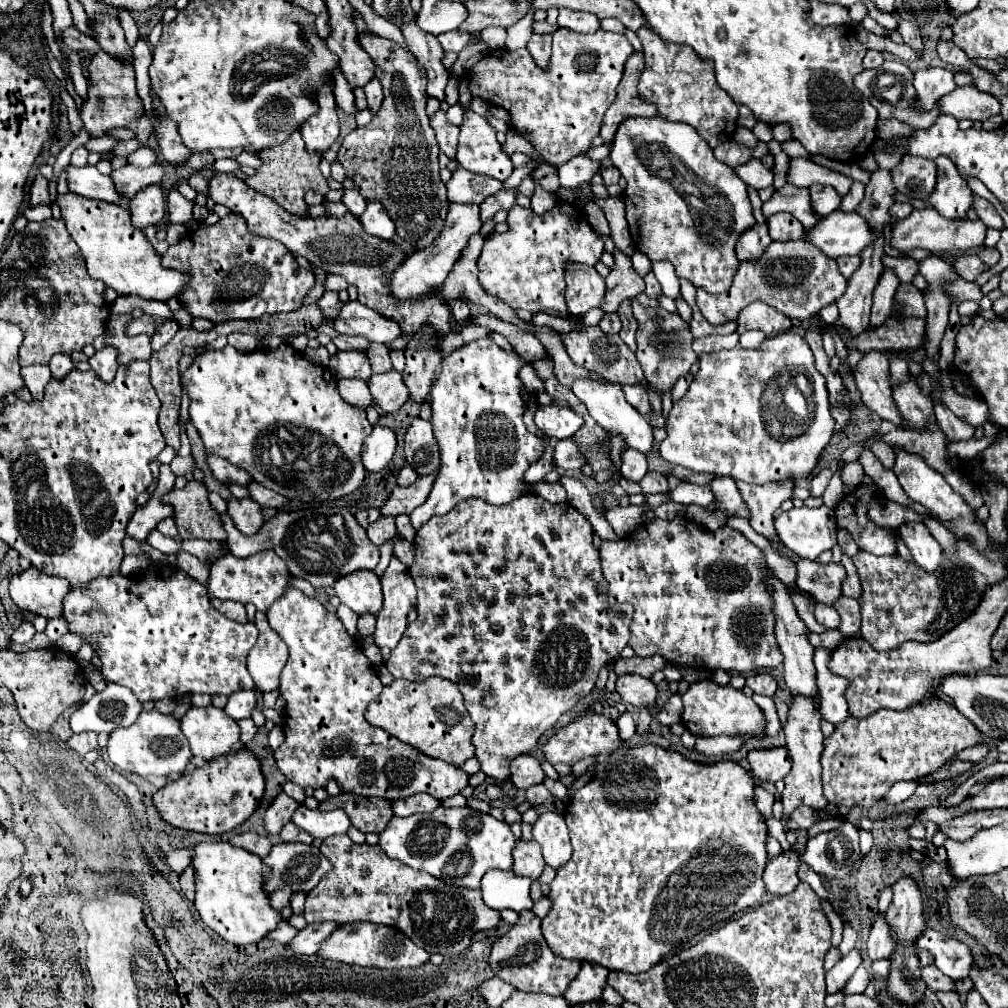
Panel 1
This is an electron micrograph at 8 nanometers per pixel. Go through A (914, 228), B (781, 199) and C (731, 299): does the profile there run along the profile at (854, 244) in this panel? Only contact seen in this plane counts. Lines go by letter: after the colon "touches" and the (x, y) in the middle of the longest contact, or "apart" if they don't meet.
A: apart
B: touches (814, 225)
C: touches (819, 248)

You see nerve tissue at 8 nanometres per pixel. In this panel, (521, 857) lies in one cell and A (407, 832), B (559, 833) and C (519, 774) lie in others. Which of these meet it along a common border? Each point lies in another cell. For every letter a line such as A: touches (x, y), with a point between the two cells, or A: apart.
A: touches (512, 853)
B: touches (540, 850)
C: apart

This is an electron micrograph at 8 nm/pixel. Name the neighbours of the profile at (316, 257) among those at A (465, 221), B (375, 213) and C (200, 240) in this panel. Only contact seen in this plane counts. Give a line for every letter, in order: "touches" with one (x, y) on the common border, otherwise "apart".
A: touches (410, 297)
B: touches (371, 233)
C: touches (263, 237)

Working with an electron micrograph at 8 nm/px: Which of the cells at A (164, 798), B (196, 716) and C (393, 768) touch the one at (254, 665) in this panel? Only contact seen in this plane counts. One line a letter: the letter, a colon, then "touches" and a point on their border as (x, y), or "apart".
A: apart
B: apart
C: touches (283, 641)

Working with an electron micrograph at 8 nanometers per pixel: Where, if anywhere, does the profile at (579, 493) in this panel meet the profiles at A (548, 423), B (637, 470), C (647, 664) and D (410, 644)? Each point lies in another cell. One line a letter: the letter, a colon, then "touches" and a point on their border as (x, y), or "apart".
A: apart
B: apart
C: apart
D: touches (581, 515)

